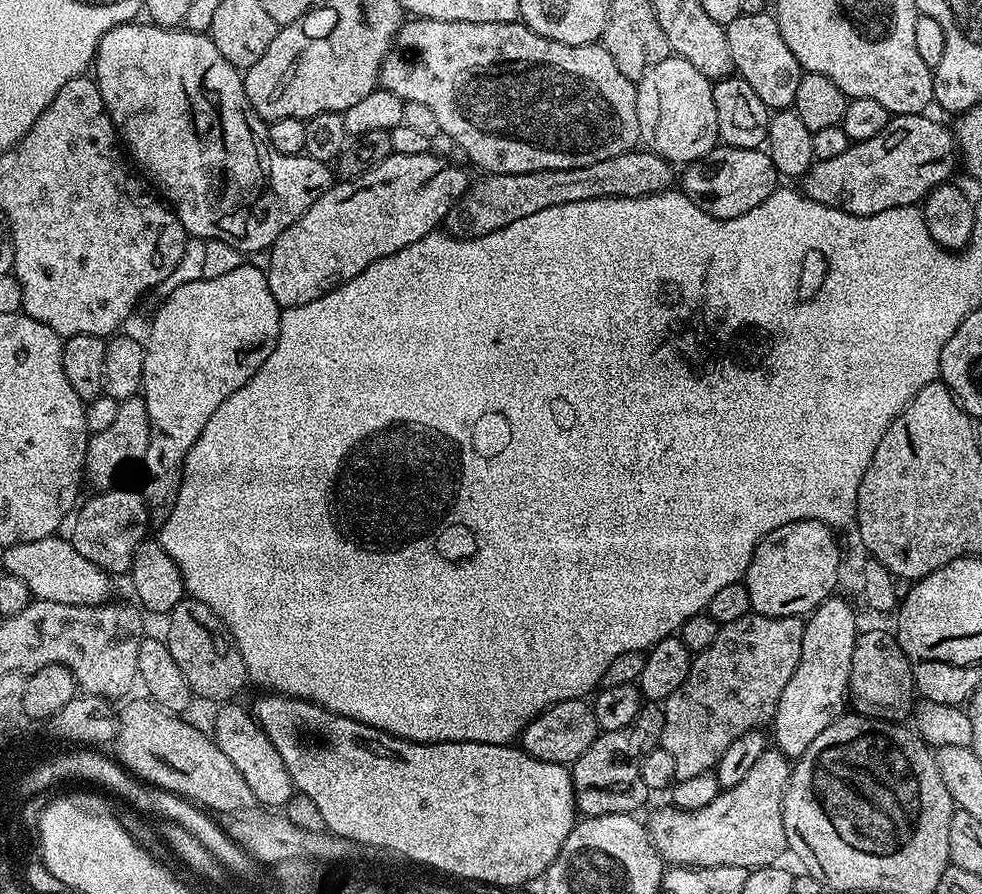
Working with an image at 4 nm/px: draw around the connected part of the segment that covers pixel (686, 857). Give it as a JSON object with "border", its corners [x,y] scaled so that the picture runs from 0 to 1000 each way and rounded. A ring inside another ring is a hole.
{"border":[[[780,839],[776,843],[776,848],[772,848],[772,852],[768,852],[768,857],[762,866],[746,881],[739,881],[733,885],[727,893],[727,897],[723,897],[723,902],[715,902],[715,906],[703,906],[696,908],[693,904],[677,902],[673,908],[668,908],[664,913],[664,918],[659,918],[658,925],[660,933],[664,937],[664,945],[670,951],[672,961],[684,969],[695,971],[714,971],[715,969],[756,969],[760,972],[781,971],[789,968],[794,956],[799,956],[800,945],[798,943],[798,925],[796,924],[796,897],[798,896],[798,885],[802,878],[802,865],[804,862],[803,847],[797,846],[795,841],[789,839]]]}

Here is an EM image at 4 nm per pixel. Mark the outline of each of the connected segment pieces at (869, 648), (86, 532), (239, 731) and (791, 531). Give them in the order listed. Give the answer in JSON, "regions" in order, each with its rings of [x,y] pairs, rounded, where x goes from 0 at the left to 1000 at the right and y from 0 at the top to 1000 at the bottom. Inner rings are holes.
{"regions":[[[[880,707],[872,713],[870,732],[866,740],[866,761],[864,763],[866,787],[877,801],[886,801],[889,805],[916,808],[921,800],[931,792],[931,762],[929,746],[912,717],[911,710],[904,707]]],[[[119,544],[102,548],[94,553],[98,555],[92,556],[90,560],[87,558],[76,574],[77,587],[71,596],[75,615],[79,615],[84,624],[96,629],[96,633],[118,647],[133,639],[137,617],[152,598],[151,591],[153,592],[151,567],[147,560],[146,549],[138,547],[137,550],[130,545]]],[[[232,785],[221,792],[224,793],[220,796],[220,806],[214,813],[215,822],[222,839],[226,839],[226,843],[230,843],[234,852],[238,852],[238,861],[242,861],[242,866],[246,866],[251,874],[251,879],[255,879],[261,899],[274,899],[272,903],[277,906],[292,899],[299,888],[299,878],[291,861],[291,852],[287,852],[287,846],[283,843],[283,839],[279,839],[260,801],[251,792],[243,792],[240,785]]],[[[814,582],[792,593],[784,593],[772,606],[764,633],[758,636],[757,653],[764,664],[766,685],[772,689],[813,689],[826,687],[831,679],[852,661],[851,648],[855,644],[855,613],[847,601],[848,592],[832,582]]]]}

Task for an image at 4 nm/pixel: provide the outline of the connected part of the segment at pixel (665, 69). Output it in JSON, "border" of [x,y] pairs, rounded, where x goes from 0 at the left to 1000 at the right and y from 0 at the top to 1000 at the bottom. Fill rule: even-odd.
{"border":[[[687,60],[657,81],[648,94],[653,160],[687,183],[708,182],[730,164],[732,152],[726,91]]]}

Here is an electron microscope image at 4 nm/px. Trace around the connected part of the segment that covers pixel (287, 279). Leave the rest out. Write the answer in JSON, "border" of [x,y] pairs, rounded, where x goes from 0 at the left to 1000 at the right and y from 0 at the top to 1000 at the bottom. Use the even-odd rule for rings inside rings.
{"border":[[[437,168],[430,172],[407,172],[400,170],[398,174],[381,186],[374,195],[362,204],[342,204],[331,213],[324,226],[316,230],[277,272],[272,283],[273,319],[275,329],[284,338],[286,346],[308,342],[312,338],[320,338],[325,331],[340,326],[351,313],[360,311],[373,302],[385,289],[393,289],[413,275],[418,271],[426,271],[426,266],[434,266],[434,262],[445,258],[460,227],[477,211],[479,197],[476,197],[464,183],[443,174]]]}

